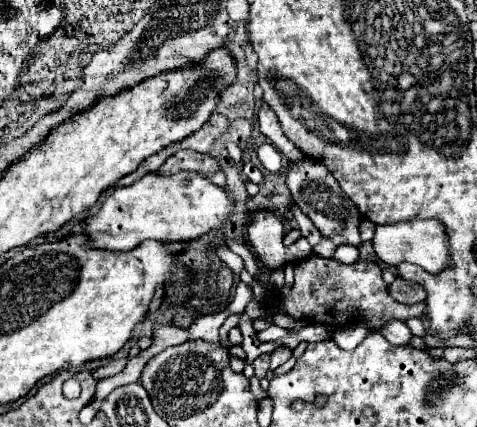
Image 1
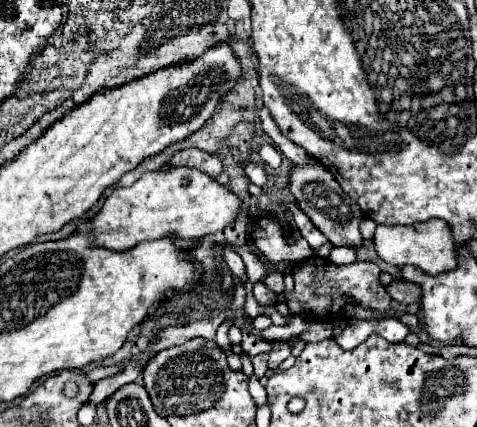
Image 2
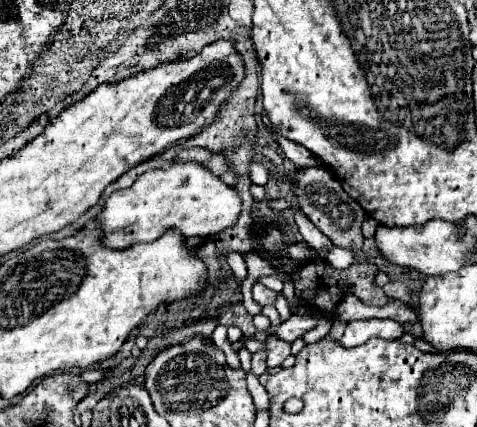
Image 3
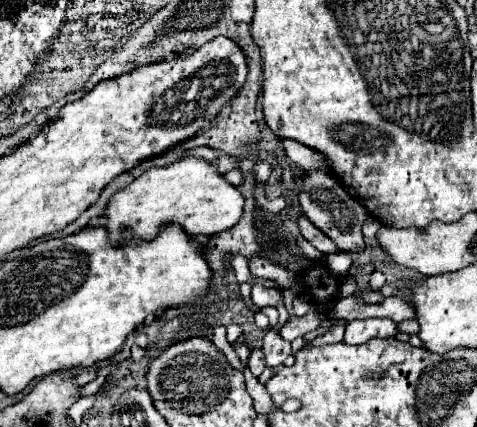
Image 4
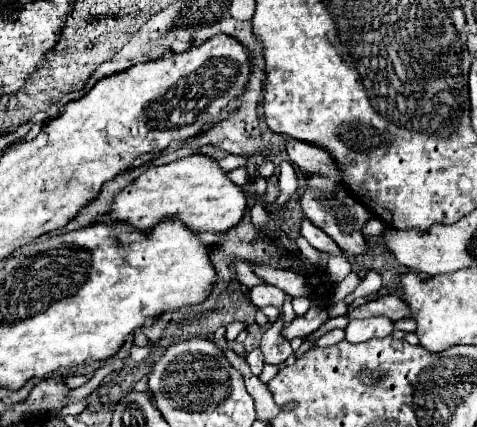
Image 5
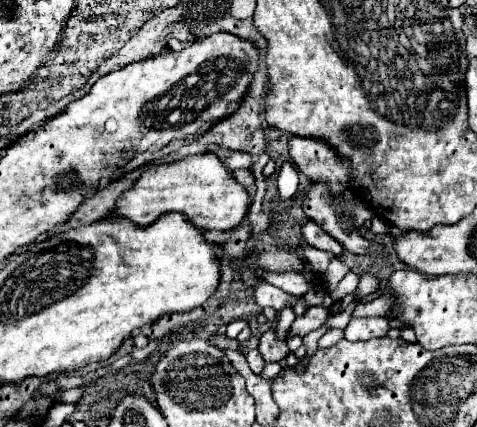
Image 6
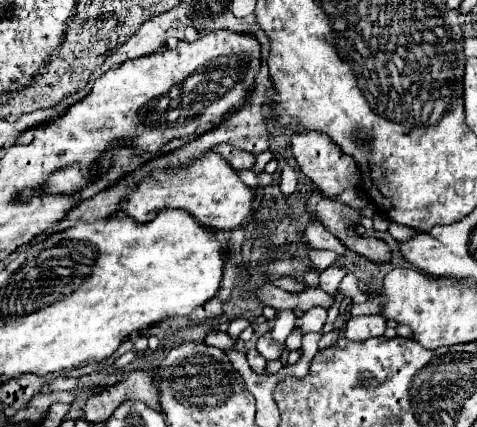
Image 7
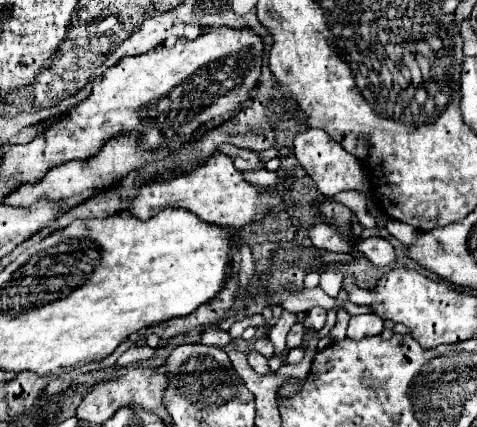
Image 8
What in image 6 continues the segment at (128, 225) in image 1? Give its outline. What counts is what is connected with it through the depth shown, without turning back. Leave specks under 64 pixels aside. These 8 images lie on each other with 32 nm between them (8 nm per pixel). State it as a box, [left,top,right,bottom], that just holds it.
[112,154,250,230]

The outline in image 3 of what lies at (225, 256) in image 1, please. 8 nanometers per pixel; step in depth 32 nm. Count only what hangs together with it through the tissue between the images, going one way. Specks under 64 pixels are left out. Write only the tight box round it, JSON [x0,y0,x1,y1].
[226,252,246,282]

